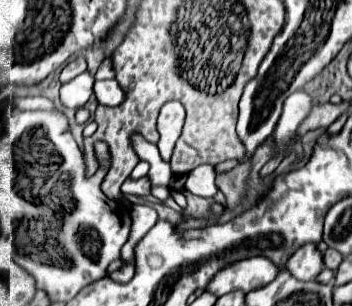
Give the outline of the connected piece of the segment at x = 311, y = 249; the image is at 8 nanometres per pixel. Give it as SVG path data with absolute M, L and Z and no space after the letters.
M306 243L302 245L286 263L286 267L290 269L290 273L300 279L300 281L312 281L320 275L320 271L324 269L324 261L322 261L322 251L318 251L316 243Z

